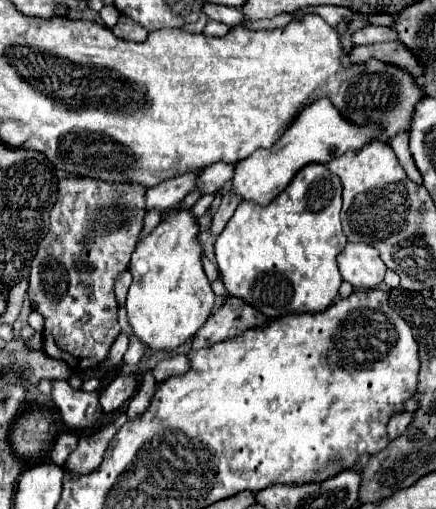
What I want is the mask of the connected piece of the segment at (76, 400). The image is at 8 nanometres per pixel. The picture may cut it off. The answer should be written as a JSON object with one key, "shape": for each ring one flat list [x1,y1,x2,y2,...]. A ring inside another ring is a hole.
{"shape":[[63,380,53,382,51,398,61,410,65,426,73,432,95,426,103,414,101,404,99,404,99,394,85,392,85,390,73,390]]}

